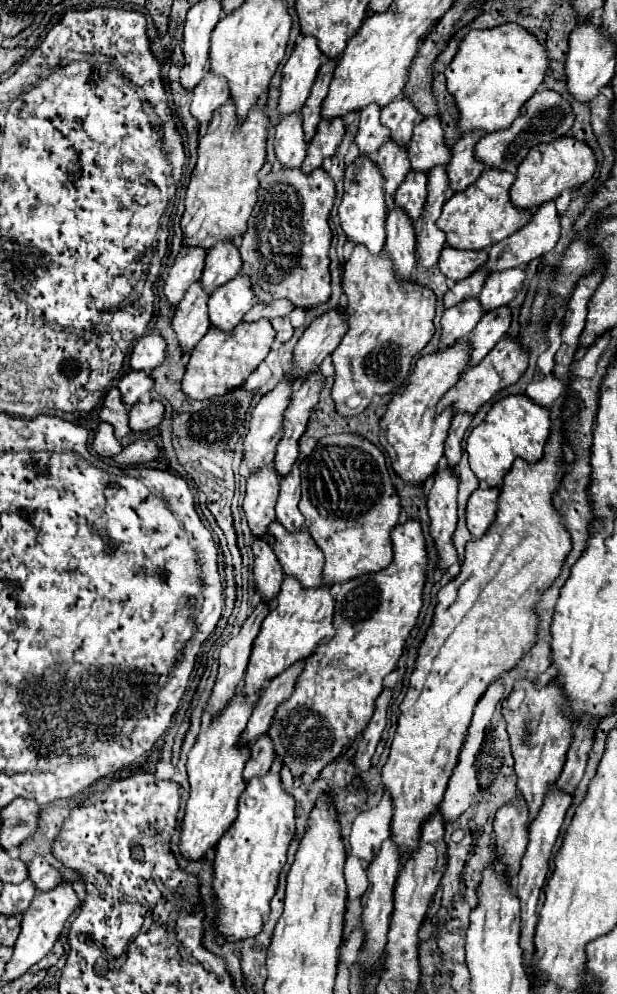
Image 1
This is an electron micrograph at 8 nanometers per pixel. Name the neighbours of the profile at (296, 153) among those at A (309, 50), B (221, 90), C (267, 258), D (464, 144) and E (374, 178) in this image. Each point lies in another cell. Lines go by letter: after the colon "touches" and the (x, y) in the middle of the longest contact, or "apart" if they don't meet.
A: touches (290, 112)
B: apart
C: touches (295, 166)
D: apart
E: apart

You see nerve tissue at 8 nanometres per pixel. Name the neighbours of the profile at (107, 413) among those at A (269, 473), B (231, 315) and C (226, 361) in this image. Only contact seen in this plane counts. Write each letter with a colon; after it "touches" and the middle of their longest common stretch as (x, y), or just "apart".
A: apart
B: apart
C: apart

